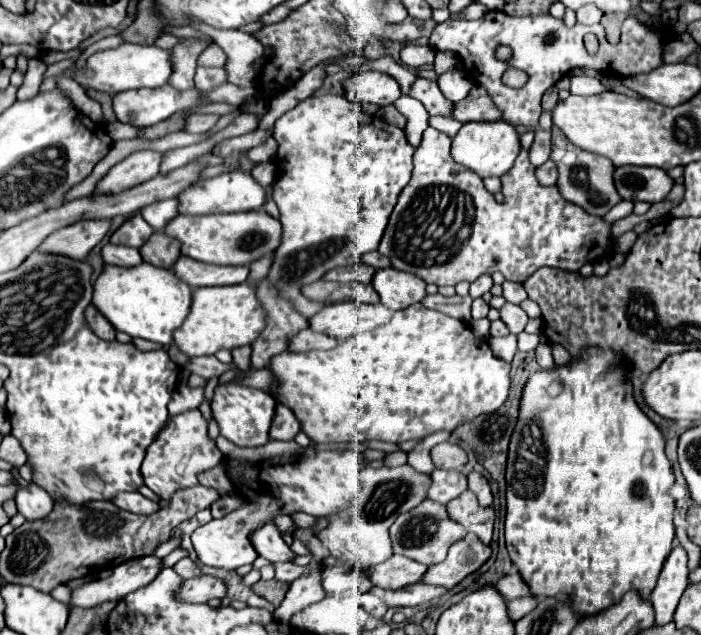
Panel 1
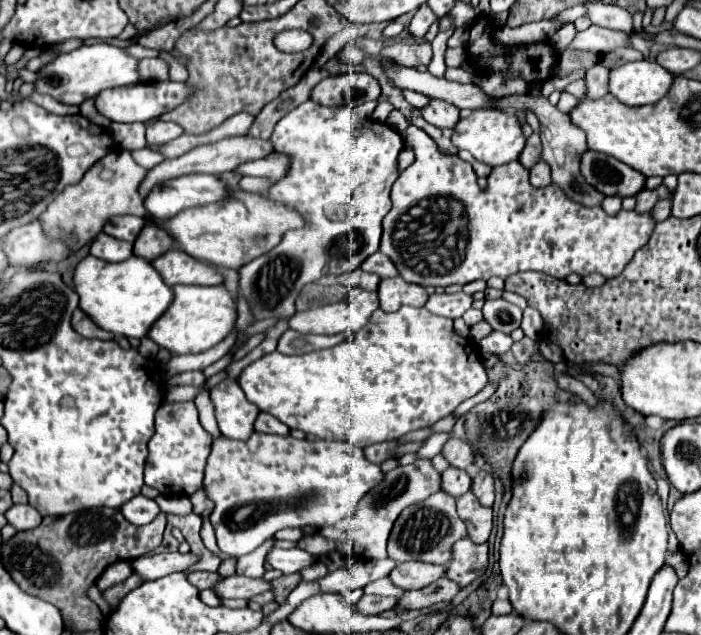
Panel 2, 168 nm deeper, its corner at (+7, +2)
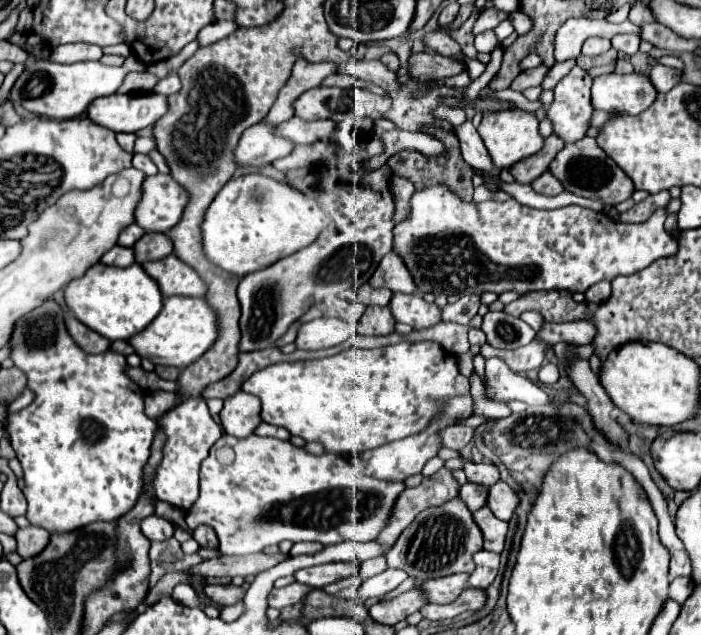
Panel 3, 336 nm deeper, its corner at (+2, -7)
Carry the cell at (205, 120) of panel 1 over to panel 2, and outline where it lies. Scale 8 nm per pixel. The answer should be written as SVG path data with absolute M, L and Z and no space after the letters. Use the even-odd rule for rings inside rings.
M156 122L154 126L148 126L146 140L148 144L166 144L178 136L182 136L182 126L176 122Z

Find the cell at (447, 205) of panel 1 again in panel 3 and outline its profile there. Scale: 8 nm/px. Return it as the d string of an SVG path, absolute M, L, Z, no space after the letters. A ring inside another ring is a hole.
M429 187L425 191L417 191L411 199L411 215L409 219L401 221L393 233L395 233L395 243L393 249L403 257L405 265L409 267L419 291L423 293L445 293L445 295L471 295L471 293L485 293L485 291L495 291L495 293L503 293L503 291L517 291L517 293L529 293L529 291L543 291L543 289L567 289L571 293L585 293L591 285L599 283L599 281L613 281L617 275L633 275L641 269L645 269L647 265L651 265L655 259L661 257L671 257L677 253L677 241L669 237L669 233L665 231L663 223L665 223L667 211L655 211L645 223L639 225L623 225L613 221L611 217L607 217L605 213L595 213L591 209L583 209L577 205L571 207L563 207L563 209L555 209L555 211L539 211L539 209L531 209L525 207L521 203L517 203L515 199L509 199L505 203L499 201L487 201L481 205L473 205L473 203L463 203L461 199L457 199L457 195L453 195L447 187Z

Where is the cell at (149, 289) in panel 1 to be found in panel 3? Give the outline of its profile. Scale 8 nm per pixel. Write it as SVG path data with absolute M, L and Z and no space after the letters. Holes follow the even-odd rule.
M95 263L83 277L71 281L65 287L65 303L69 311L83 325L89 325L109 341L129 339L135 333L143 331L159 315L161 301L163 295L157 283L143 271L139 263L133 263L125 269Z

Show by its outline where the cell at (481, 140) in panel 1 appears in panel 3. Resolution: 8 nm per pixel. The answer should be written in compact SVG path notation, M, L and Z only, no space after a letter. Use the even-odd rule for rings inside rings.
M503 109L503 111L485 113L483 121L479 125L479 135L481 135L493 163L499 169L507 169L513 163L537 153L543 147L543 137L539 133L539 119L535 117L535 113L521 111L521 109Z

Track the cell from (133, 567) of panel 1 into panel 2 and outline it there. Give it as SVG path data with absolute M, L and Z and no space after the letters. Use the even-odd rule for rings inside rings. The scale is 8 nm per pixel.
M152 554L152 556L142 556L130 562L134 574L138 574L144 582L148 580L158 580L162 576L168 576L172 572L182 572L188 570L196 562L194 554Z

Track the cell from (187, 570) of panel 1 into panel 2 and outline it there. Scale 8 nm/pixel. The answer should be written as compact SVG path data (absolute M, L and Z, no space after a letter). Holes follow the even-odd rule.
M186 572L188 576L188 582L198 586L198 590L206 590L206 588L212 588L220 576L218 574L212 574L212 572Z

